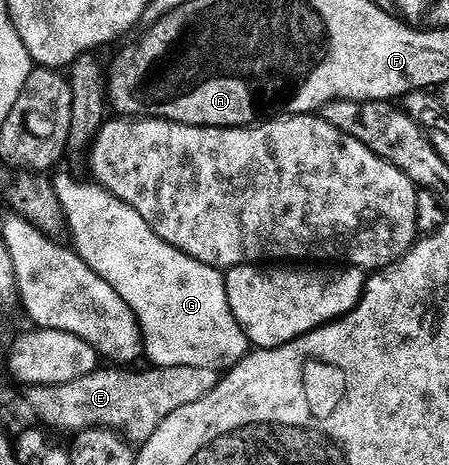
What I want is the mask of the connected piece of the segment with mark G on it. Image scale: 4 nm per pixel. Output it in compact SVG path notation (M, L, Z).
M55 173L52 179L65 210L65 221L70 221L71 228L82 234L82 243L77 244L76 250L135 310L143 335L150 342L152 340L162 344L162 350L149 351L148 358L150 356L151 363L155 367L183 365L191 368L218 368L221 367L221 362L241 362L251 349L252 343L236 320L226 291L223 271L178 250L171 242L166 242L147 224L146 217L140 211L129 203L122 202L109 190L97 184L85 186L72 175L60 173Z

